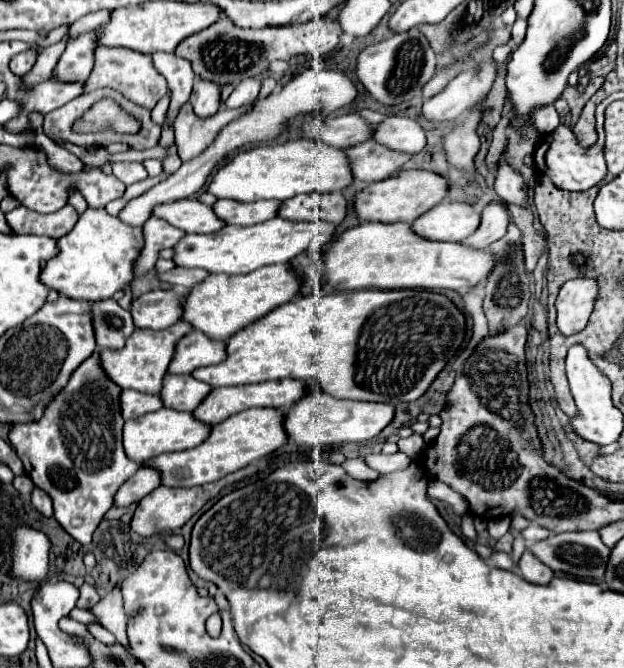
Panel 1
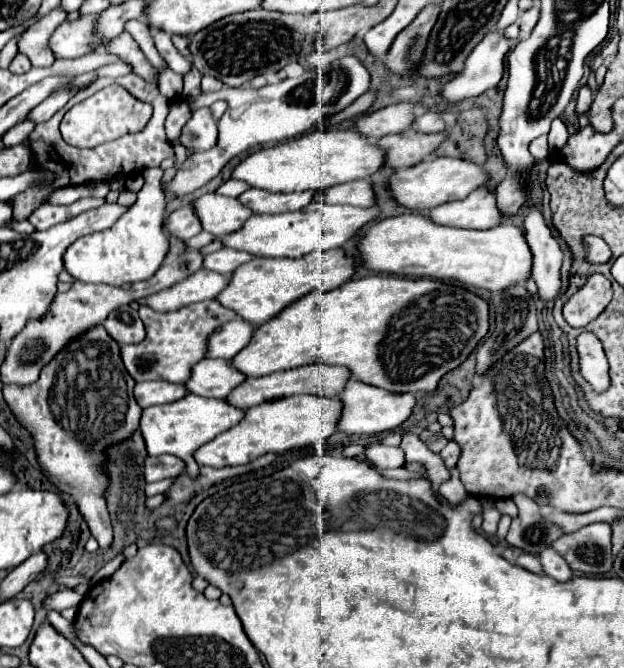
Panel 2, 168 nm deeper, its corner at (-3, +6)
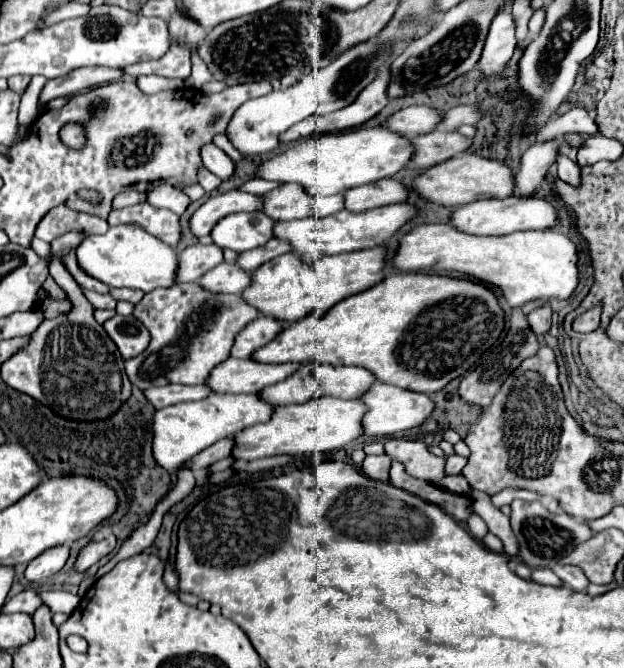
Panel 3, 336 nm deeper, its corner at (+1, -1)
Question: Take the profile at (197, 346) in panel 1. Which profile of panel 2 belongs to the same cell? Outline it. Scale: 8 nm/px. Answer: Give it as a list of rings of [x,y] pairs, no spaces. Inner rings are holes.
[[[233,319],[233,321],[217,327],[217,331],[213,331],[213,335],[209,335],[209,339],[207,339],[205,357],[209,357],[209,359],[235,357],[249,343],[253,329],[255,329],[255,325],[249,325],[243,319]]]

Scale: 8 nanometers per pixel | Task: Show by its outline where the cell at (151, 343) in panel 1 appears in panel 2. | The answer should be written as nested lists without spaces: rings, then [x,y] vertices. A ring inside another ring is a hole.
[[[201,301],[201,303],[193,303],[193,305],[183,307],[183,309],[179,309],[179,311],[173,311],[173,313],[157,313],[157,311],[149,309],[149,307],[141,305],[141,307],[139,307],[139,315],[141,315],[141,321],[145,323],[147,337],[145,337],[141,343],[137,343],[137,345],[121,345],[121,359],[123,359],[123,365],[125,365],[125,369],[129,371],[129,375],[131,375],[135,381],[155,381],[155,379],[161,379],[161,381],[169,381],[169,383],[185,383],[185,381],[187,381],[187,377],[189,377],[191,367],[193,367],[197,361],[201,361],[201,359],[203,359],[203,355],[205,355],[205,341],[207,341],[207,335],[209,335],[215,327],[219,327],[219,325],[223,325],[223,323],[227,323],[227,321],[235,319],[235,313],[233,313],[233,311],[229,311],[229,309],[225,309],[225,307],[221,307],[217,301]]]

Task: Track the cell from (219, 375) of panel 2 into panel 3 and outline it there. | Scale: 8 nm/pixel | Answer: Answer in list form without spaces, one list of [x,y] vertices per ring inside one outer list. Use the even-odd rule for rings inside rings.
[[[227,358],[223,364],[213,368],[207,386],[219,394],[251,394],[277,384],[291,376],[301,364],[261,364],[255,360]]]

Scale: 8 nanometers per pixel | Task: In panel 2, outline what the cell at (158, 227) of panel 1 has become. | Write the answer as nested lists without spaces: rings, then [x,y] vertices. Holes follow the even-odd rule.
[[[179,207],[179,209],[175,209],[175,211],[171,211],[167,215],[167,219],[165,219],[165,231],[171,237],[187,241],[193,235],[201,233],[201,223],[195,217],[195,213],[193,213],[191,207]]]

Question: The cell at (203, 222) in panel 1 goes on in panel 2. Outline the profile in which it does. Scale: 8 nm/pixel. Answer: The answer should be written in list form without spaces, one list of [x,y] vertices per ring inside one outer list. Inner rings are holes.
[[[209,193],[191,201],[191,207],[201,221],[203,231],[209,231],[213,235],[233,233],[253,215],[251,209],[241,205],[237,199],[217,193]]]

